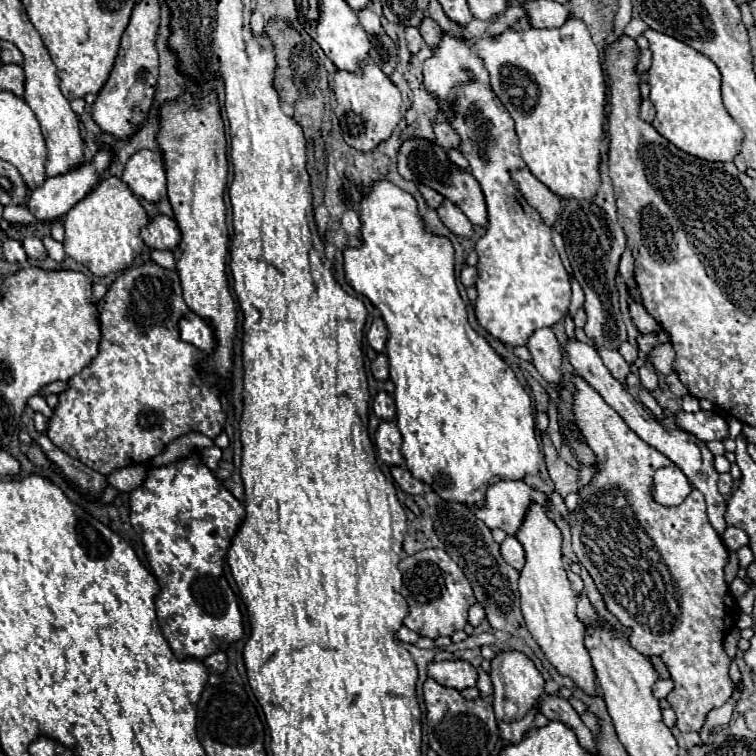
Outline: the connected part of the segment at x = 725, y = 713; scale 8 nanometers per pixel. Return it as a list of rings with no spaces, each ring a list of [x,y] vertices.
[[[739,681],[739,683],[737,683],[735,693],[729,697],[729,701],[727,701],[721,709],[715,709],[715,711],[711,711],[711,713],[709,713],[707,723],[703,725],[703,729],[699,732],[702,743],[709,743],[707,742],[709,738],[709,730],[713,729],[713,727],[719,727],[719,725],[725,725],[725,723],[729,723],[729,721],[731,721],[733,711],[735,711],[735,707],[737,707],[737,701],[741,699],[741,691],[743,691],[743,681]]]

